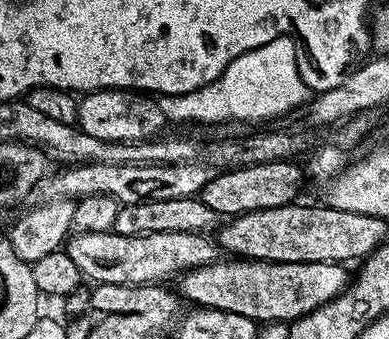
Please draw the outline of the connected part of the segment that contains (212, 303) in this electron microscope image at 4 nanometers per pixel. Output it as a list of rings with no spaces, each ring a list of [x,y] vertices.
[[[241,258],[227,260],[207,264],[186,273],[182,277],[180,295],[196,307],[221,310],[229,314],[245,314],[245,318],[256,322],[290,322],[336,300],[349,285],[348,269],[341,264],[275,264],[272,260]]]

